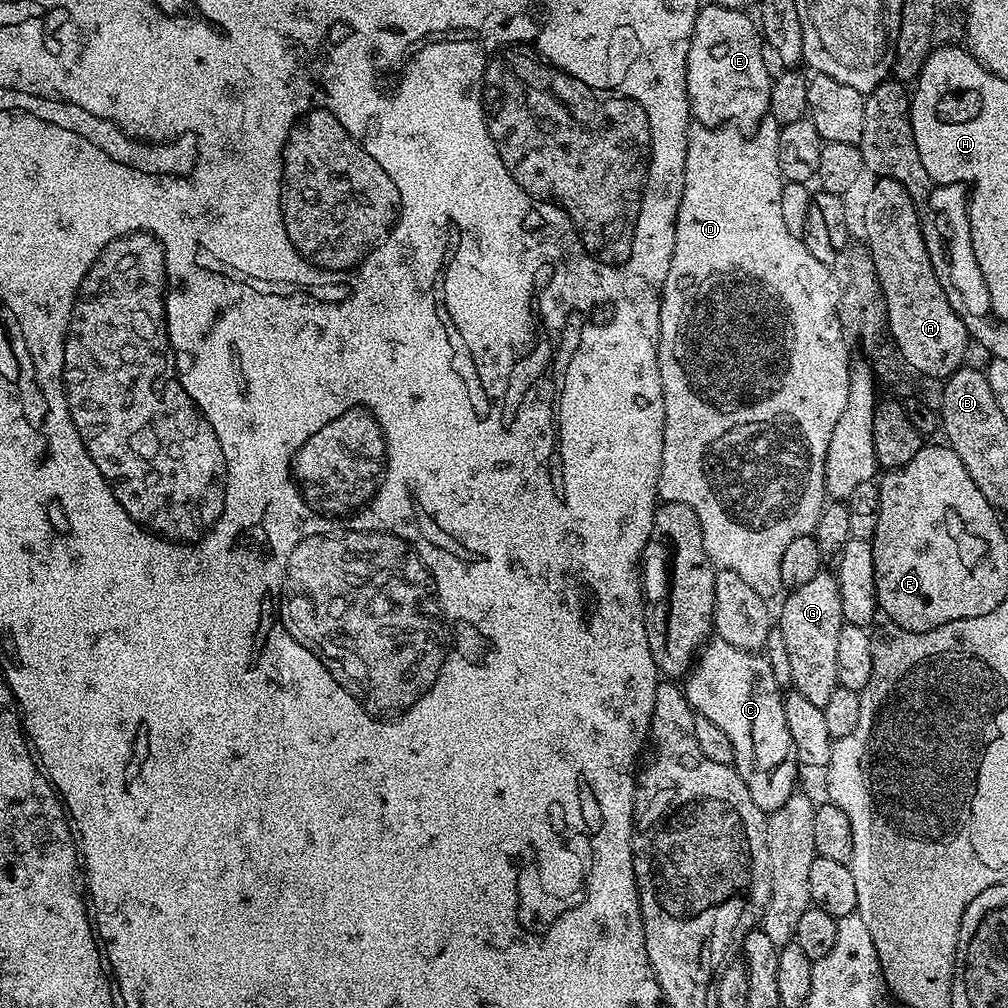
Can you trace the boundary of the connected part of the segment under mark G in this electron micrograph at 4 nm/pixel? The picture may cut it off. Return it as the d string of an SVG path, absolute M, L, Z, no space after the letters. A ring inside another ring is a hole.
M821 570L817 576L810 578L806 586L798 586L787 593L784 605L778 612L778 627L782 639L786 641L786 654L790 658L790 674L792 675L792 688L802 698L814 702L814 706L826 706L830 694L838 687L838 634L842 634L845 624L842 614L842 598L838 598L838 582L831 571Z

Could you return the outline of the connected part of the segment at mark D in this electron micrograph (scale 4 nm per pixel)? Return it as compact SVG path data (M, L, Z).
M765 116L764 121L754 129L751 134L745 134L735 126L721 126L718 128L706 128L692 126L688 129L688 145L686 146L686 174L682 186L682 202L678 206L678 218L676 219L676 237L674 238L674 254L670 258L670 274L666 274L664 293L660 295L660 337L656 343L658 354L658 370L662 374L662 398L664 399L664 441L662 442L662 466L660 467L659 499L664 502L682 502L698 514L698 522L702 526L702 542L706 554L712 559L717 569L725 568L734 570L745 582L754 589L754 594L767 597L768 593L768 520L776 527L776 537L773 538L773 549L779 550L787 546L790 537L806 536L816 531L816 523L820 517L820 511L826 503L824 491L824 467L826 466L826 450L830 442L830 434L834 434L834 426L838 418L842 418L842 410L846 410L846 394L848 393L848 373L850 371L850 359L848 360L849 337L846 335L840 321L840 290L841 281L836 280L829 265L818 262L810 250L806 250L801 237L790 234L786 225L782 223L782 186L786 183L778 166L778 138L780 137L781 124L772 116Z

